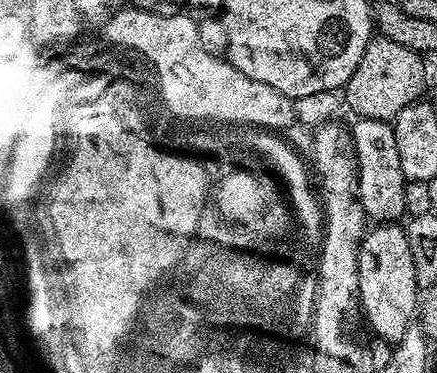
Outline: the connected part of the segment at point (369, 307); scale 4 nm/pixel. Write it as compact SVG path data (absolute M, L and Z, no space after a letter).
M380 223L365 233L360 245L360 289L360 305L369 327L390 343L400 342L418 317L418 286L408 235L399 224Z

